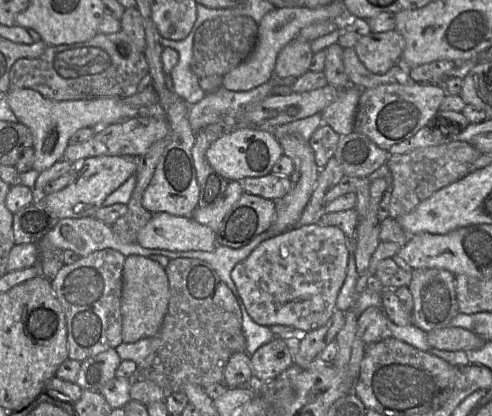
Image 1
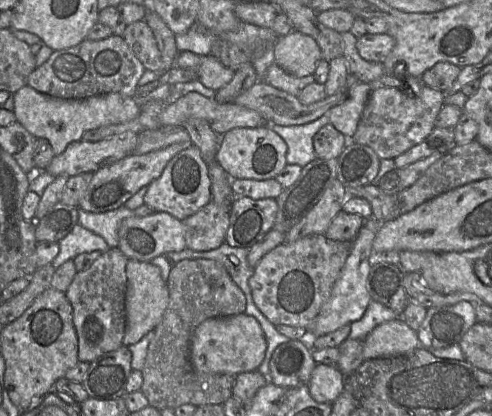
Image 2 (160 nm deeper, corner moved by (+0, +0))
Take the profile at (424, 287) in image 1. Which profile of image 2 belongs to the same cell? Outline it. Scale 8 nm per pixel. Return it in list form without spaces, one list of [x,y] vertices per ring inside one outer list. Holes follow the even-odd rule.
[[[466,301],[427,308],[425,319],[417,330],[423,348],[445,348],[458,344],[476,323],[473,306]]]

